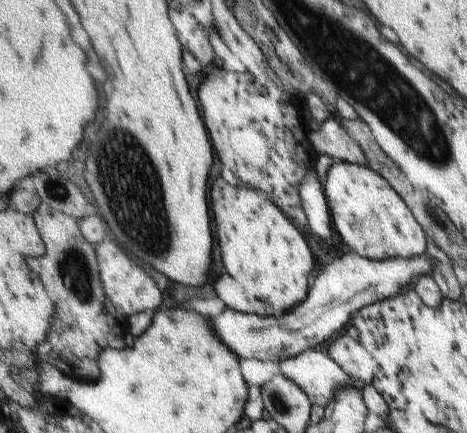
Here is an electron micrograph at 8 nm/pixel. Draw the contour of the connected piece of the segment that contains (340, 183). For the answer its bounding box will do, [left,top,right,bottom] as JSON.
[325,161,427,261]

